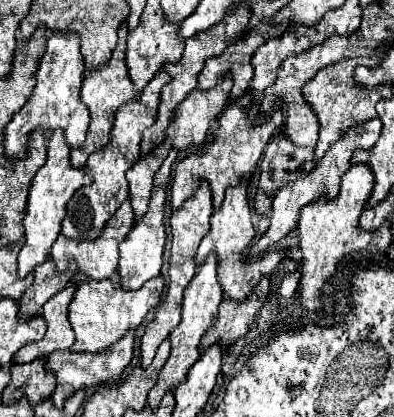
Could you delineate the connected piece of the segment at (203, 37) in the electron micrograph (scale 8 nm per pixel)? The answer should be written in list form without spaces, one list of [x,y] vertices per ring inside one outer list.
[[[229,18],[229,22],[221,22],[221,26],[213,26],[213,30],[205,30],[205,34],[197,34],[197,38],[189,38],[189,42],[185,42],[185,52],[181,56],[181,60],[177,64],[169,64],[165,66],[163,70],[171,76],[171,82],[163,86],[161,90],[161,104],[159,104],[159,114],[157,114],[157,120],[151,128],[145,130],[143,134],[143,142],[141,142],[141,156],[147,156],[151,154],[151,150],[157,146],[157,142],[163,142],[165,136],[167,136],[167,128],[173,120],[173,112],[175,108],[187,98],[187,94],[191,90],[195,90],[197,86],[197,74],[203,70],[205,62],[209,58],[215,58],[215,56],[221,56],[223,50],[233,44],[239,34],[243,34],[247,30],[247,24],[249,24],[249,18]]]

